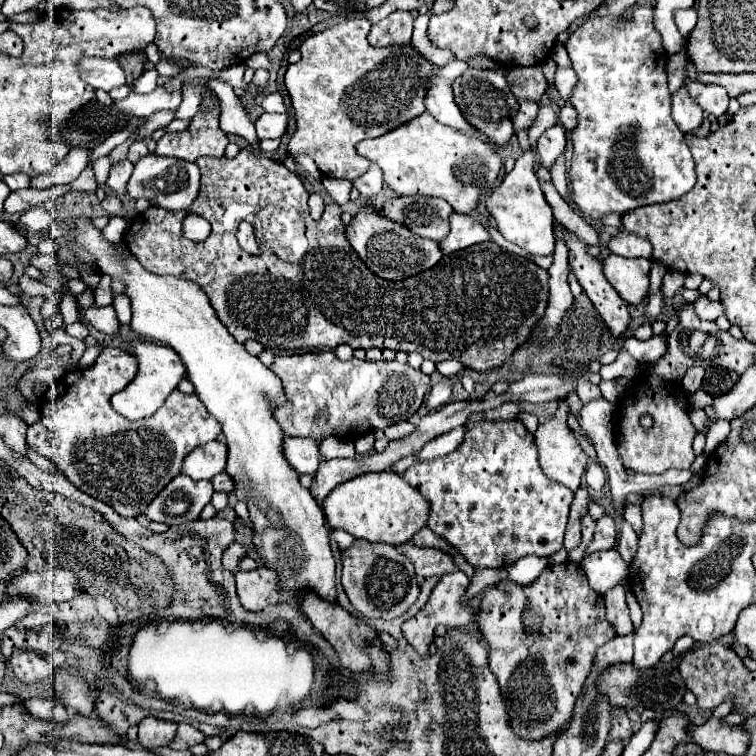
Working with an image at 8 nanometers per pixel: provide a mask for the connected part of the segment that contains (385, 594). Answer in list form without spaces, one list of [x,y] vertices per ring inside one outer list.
[[[357,540],[355,546],[343,552],[341,562],[343,590],[351,600],[353,608],[365,618],[397,618],[405,614],[419,596],[419,584],[415,580],[413,564],[391,544],[371,544],[367,540]]]

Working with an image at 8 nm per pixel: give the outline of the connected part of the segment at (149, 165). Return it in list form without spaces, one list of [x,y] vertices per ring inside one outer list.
[[[147,154],[143,156],[133,170],[133,176],[127,184],[127,194],[131,198],[147,198],[153,206],[165,208],[165,210],[189,210],[191,204],[197,198],[199,190],[199,170],[197,164],[179,160],[179,158],[165,158],[165,156],[155,156]]]

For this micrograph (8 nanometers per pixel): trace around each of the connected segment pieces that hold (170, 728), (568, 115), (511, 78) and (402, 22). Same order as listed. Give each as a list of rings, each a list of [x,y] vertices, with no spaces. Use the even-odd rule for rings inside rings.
[[[147,716],[143,722],[139,722],[139,744],[147,750],[169,746],[171,740],[175,738],[175,732],[177,732],[175,722]]]
[[[565,104],[565,106],[561,108],[561,112],[559,112],[559,124],[561,124],[567,132],[575,128],[575,124],[577,124],[577,112],[575,112],[573,106]]]
[[[515,66],[511,70],[507,70],[507,82],[511,86],[511,92],[517,98],[531,98],[535,102],[541,102],[541,96],[547,90],[547,80],[541,72],[539,66],[531,66],[531,68],[521,68]]]
[[[393,12],[385,20],[371,26],[369,42],[373,46],[409,44],[413,32],[413,16],[409,12]]]

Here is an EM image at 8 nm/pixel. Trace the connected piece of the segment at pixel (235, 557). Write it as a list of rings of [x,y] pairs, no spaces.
[[[233,542],[225,552],[223,552],[223,568],[227,568],[229,572],[237,572],[239,568],[237,568],[237,564],[239,564],[239,560],[243,560],[245,558],[245,548],[241,546],[241,544],[237,544],[237,542]]]

